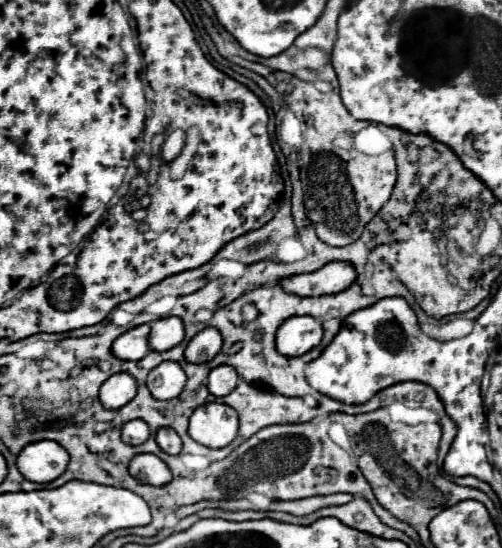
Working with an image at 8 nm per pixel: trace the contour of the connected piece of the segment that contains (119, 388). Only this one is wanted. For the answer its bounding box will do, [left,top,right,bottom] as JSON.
[100,373,136,409]

